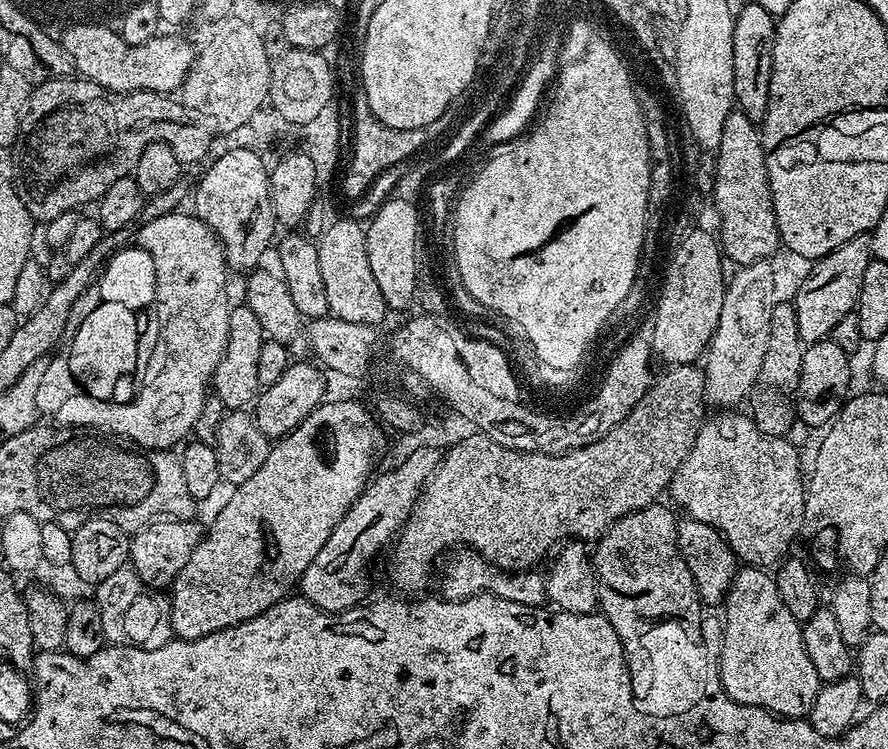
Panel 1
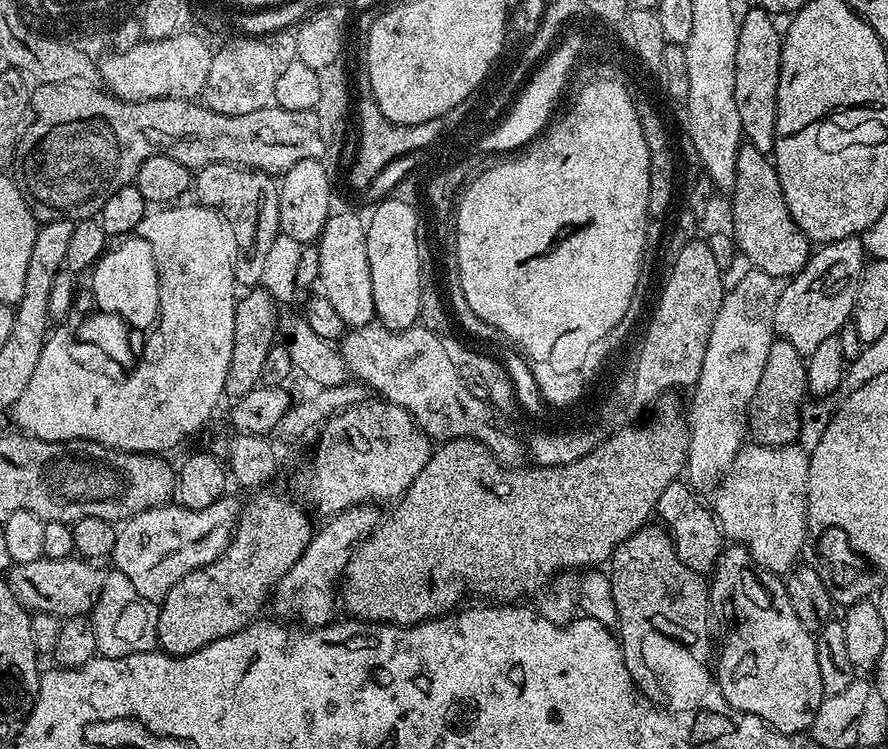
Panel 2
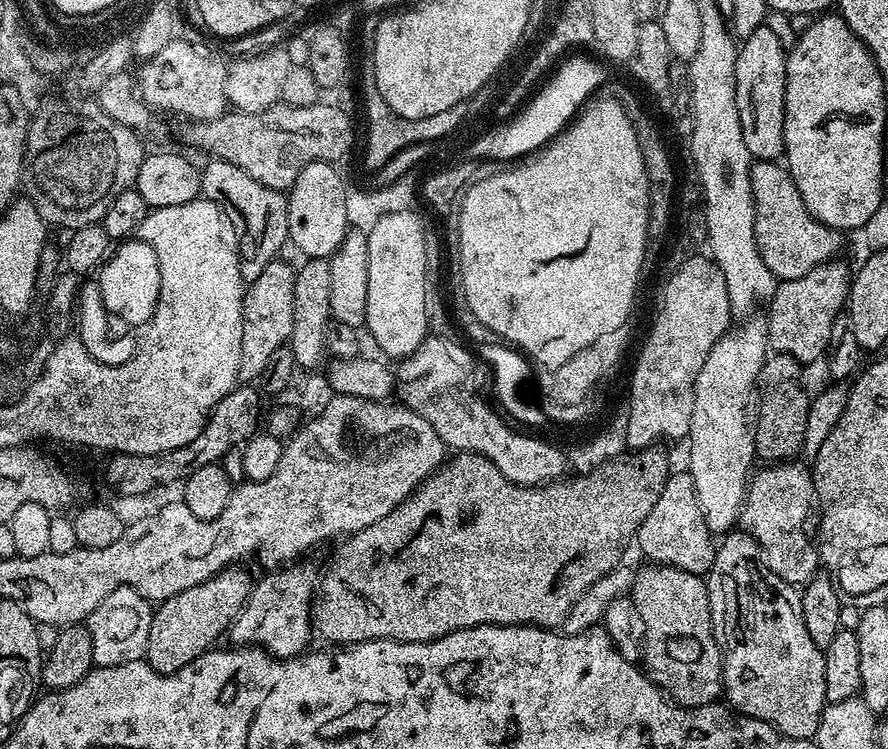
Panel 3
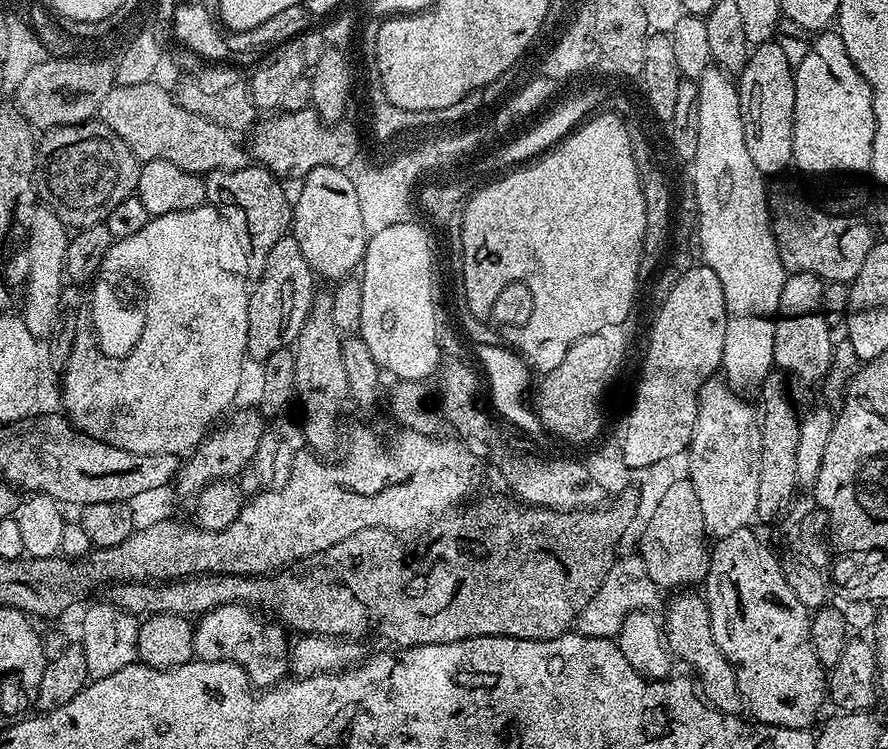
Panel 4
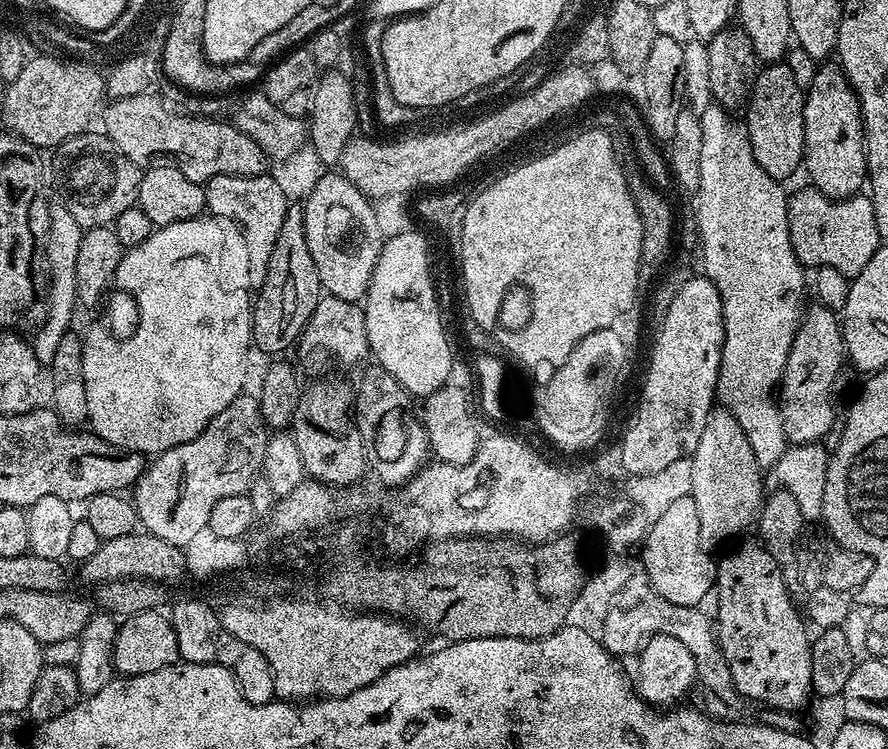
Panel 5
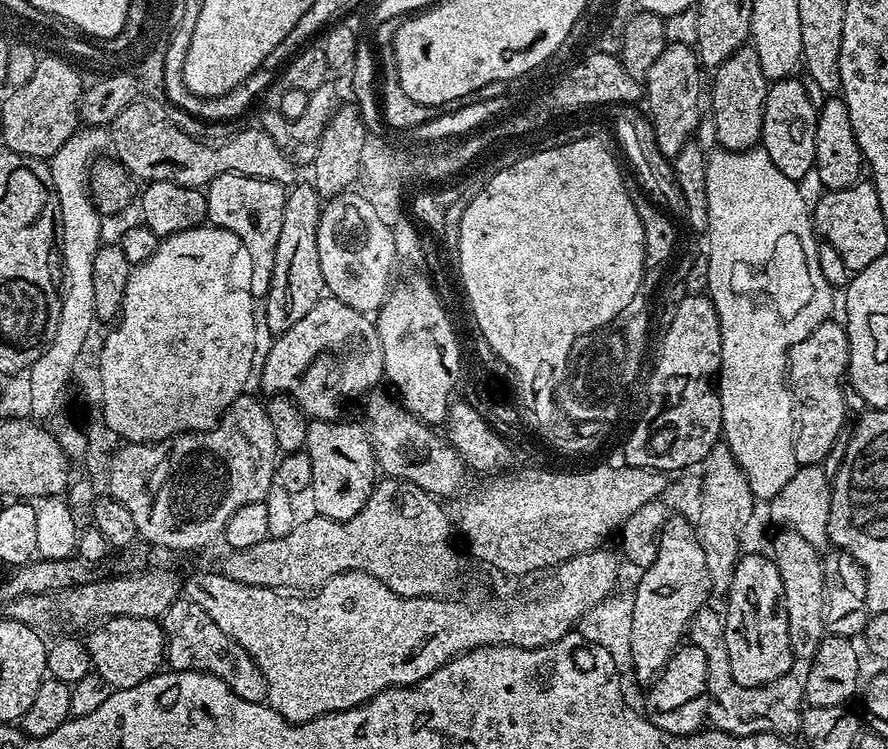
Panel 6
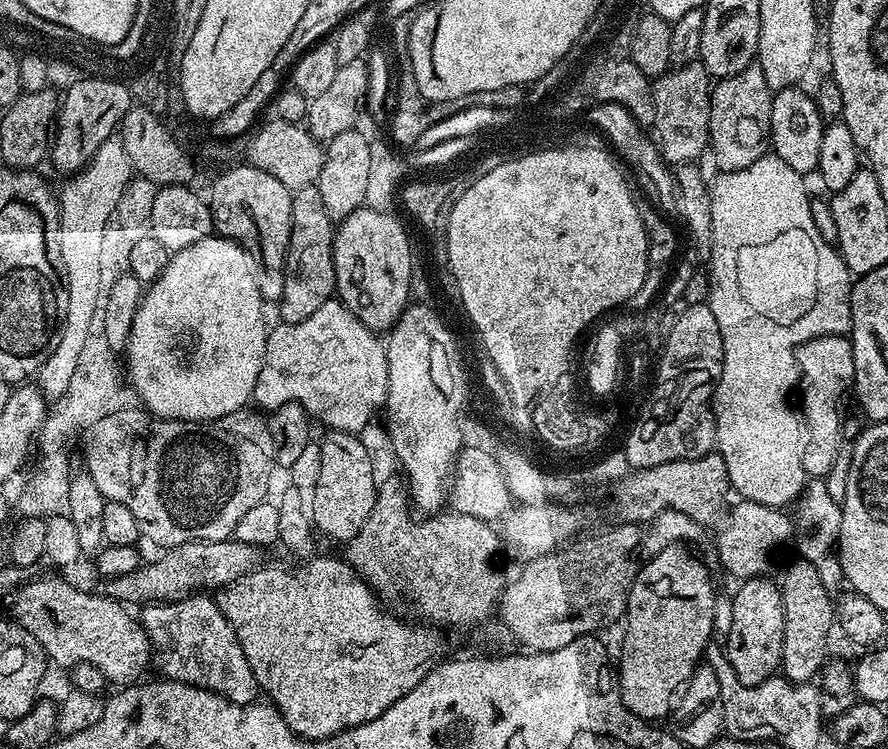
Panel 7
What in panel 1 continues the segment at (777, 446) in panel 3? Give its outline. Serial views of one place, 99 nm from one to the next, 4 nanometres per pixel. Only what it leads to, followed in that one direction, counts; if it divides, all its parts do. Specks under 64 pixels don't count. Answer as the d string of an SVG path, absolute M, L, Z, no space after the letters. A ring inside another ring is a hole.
M778 302L770 314L770 338L766 345L766 358L762 358L762 370L750 393L750 415L767 436L787 437L796 413L796 391L799 388L799 372L806 345L798 334L798 318L795 303Z

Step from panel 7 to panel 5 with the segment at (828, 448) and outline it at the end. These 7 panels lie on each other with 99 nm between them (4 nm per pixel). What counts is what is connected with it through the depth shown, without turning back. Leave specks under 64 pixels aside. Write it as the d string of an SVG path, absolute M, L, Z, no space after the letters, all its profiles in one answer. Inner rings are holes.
M823 306L815 307L809 307L803 313L800 329L790 346L784 374L778 385L784 439L789 445L823 441L823 436L831 430L836 420L836 412L832 409L832 391L836 388L840 367L846 364L844 334L835 311Z

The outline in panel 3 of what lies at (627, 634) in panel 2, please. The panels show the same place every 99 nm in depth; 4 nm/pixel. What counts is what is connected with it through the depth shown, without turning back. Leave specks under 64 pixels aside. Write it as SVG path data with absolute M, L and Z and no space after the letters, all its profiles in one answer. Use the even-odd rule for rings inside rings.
M648 562L643 566L645 568L632 577L630 595L644 623L642 660L652 660L656 676L660 676L656 683L658 685L664 680L664 672L660 672L660 668L664 668L664 656L660 656L660 640L668 640L668 636L680 636L681 644L689 644L694 636L704 636L704 628L712 627L710 598L704 576L695 576L669 564Z

